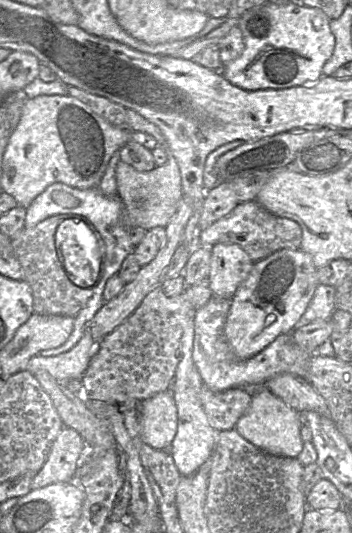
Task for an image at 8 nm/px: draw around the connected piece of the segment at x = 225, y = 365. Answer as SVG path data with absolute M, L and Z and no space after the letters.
M212 297L195 313L192 358L205 387L215 392L231 388L249 390L265 384L270 378L282 373L306 380L310 359L316 353L309 353L299 347L292 333L280 335L260 353L249 359L239 359L224 335L224 325L230 306L231 299Z

